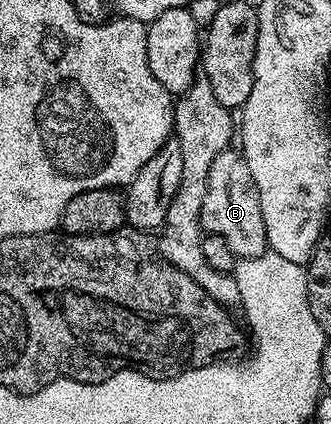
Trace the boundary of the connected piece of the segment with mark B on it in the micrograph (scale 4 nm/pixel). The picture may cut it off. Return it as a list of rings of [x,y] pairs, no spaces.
[[[229,148],[221,152],[221,156],[213,160],[213,168],[209,168],[209,188],[205,192],[205,204],[201,204],[201,224],[206,233],[225,236],[236,259],[256,258],[268,253],[265,216],[261,216],[257,184],[238,149]]]

